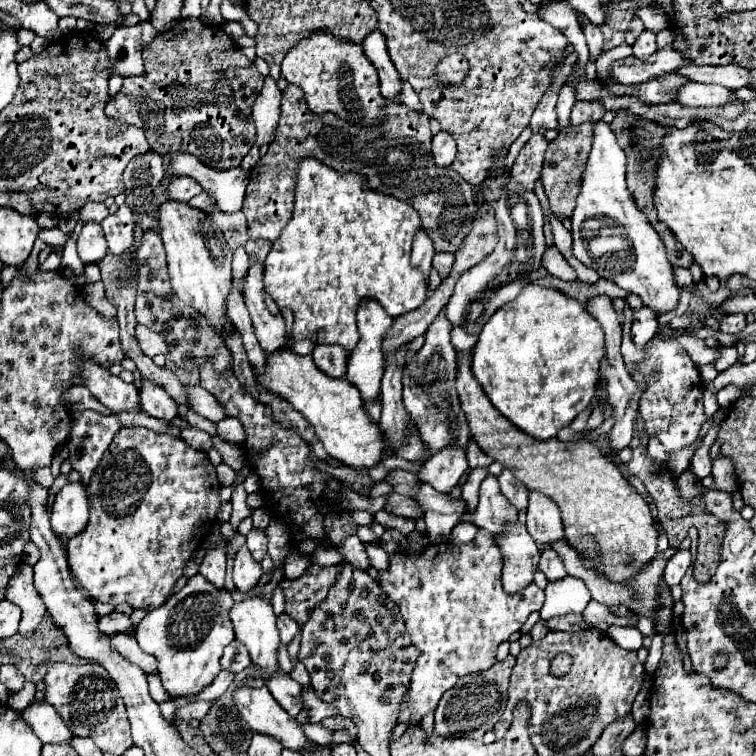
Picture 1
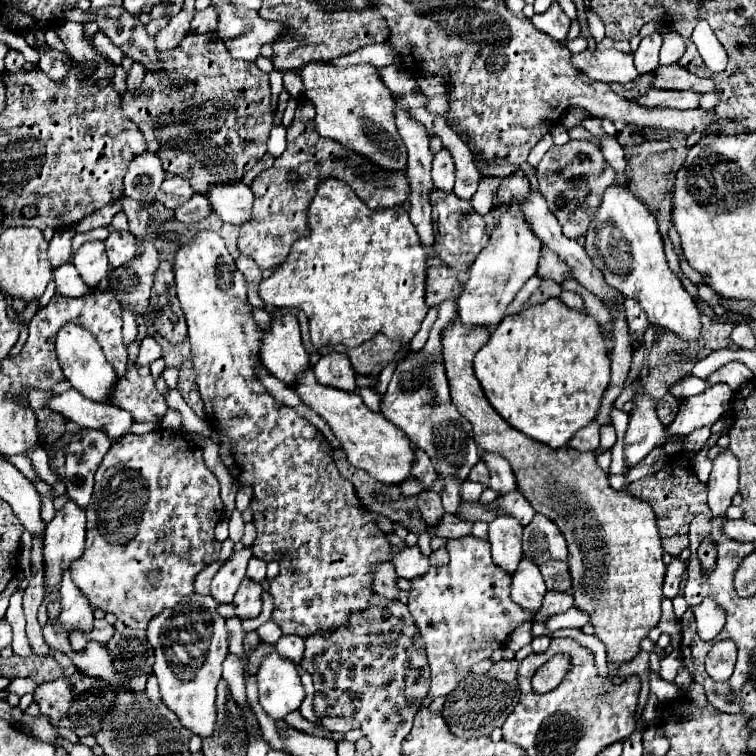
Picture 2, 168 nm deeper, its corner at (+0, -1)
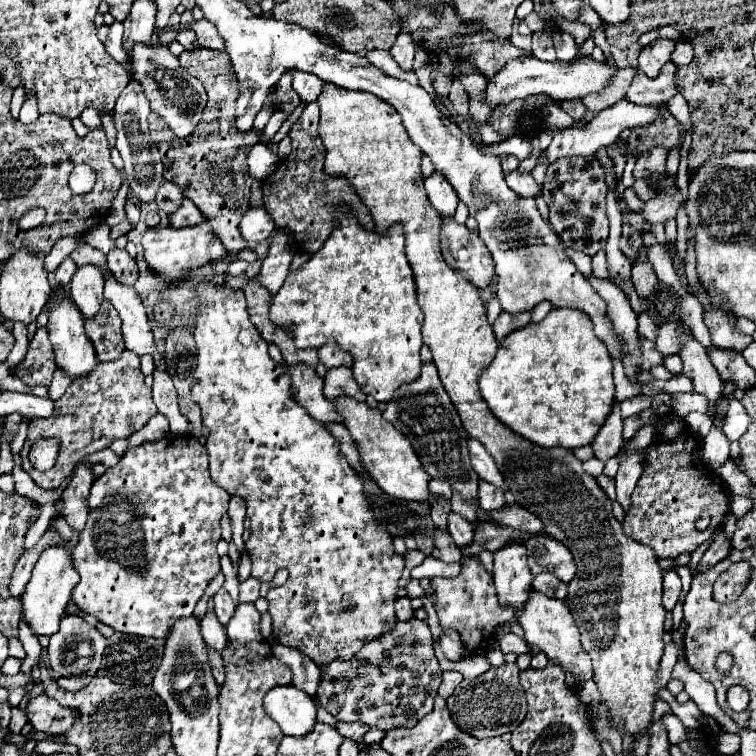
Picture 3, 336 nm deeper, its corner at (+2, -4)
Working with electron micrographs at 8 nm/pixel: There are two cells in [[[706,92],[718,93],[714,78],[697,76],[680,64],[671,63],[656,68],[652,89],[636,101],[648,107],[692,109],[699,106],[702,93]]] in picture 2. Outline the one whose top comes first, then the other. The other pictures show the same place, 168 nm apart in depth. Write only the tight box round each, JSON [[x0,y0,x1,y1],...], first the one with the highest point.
[[652,63,718,93],[637,89,702,109]]

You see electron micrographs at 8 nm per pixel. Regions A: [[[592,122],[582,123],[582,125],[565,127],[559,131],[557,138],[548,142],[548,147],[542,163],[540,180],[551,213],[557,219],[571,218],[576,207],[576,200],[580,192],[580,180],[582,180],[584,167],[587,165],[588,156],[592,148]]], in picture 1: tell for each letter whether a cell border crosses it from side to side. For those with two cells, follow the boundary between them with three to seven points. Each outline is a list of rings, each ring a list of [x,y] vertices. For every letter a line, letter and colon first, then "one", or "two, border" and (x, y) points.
A: one

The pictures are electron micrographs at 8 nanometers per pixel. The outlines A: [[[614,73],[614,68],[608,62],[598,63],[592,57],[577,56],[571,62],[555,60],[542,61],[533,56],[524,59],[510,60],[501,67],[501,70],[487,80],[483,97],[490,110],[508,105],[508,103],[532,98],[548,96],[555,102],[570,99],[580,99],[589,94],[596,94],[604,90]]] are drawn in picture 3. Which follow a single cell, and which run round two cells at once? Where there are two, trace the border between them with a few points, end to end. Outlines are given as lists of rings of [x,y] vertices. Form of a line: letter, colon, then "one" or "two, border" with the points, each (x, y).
A: one

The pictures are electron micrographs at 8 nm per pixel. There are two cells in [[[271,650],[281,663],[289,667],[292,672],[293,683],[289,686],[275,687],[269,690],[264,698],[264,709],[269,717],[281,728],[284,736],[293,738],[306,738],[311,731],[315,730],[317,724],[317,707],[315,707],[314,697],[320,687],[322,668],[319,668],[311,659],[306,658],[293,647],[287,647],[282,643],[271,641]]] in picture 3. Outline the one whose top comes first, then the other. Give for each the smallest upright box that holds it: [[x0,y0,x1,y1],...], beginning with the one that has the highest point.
[[271,641,323,697],[264,684,317,738]]

